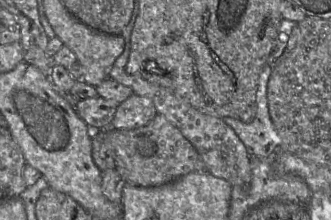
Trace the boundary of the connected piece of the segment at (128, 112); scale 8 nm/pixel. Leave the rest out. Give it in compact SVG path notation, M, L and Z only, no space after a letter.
M134 93L117 106L112 127L115 129L139 128L147 125L157 113L150 98Z

